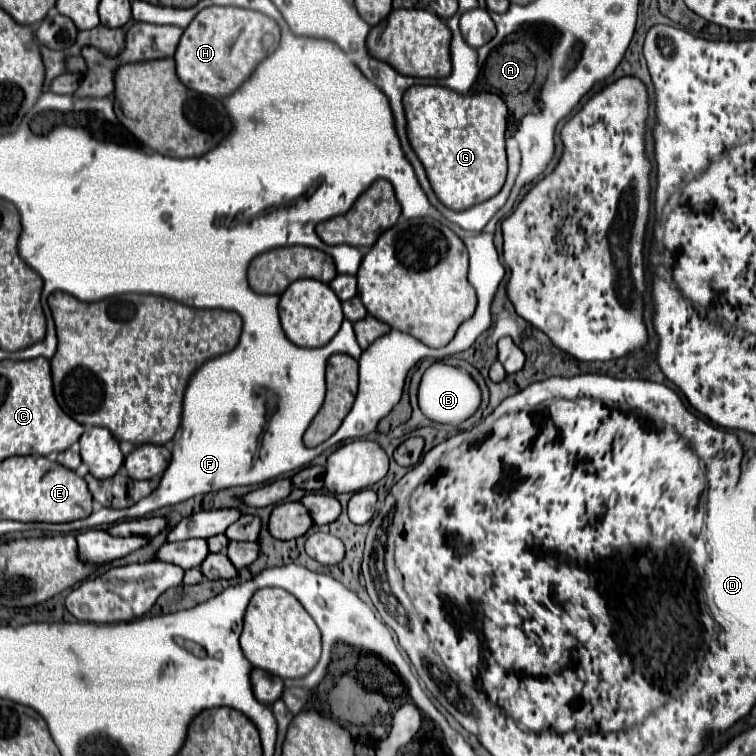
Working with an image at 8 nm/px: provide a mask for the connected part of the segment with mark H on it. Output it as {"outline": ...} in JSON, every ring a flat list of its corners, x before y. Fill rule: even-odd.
{"outline":[[206,7,184,29,184,35,182,35,176,55,174,55,176,71,178,71,180,81,186,87,190,87,198,93,210,95,210,97,224,99,224,97,232,95,254,73,258,63,262,59,266,59,278,47,278,41,280,41,280,27,274,19,270,19,264,13,250,11,250,9,238,9,238,7]]}

